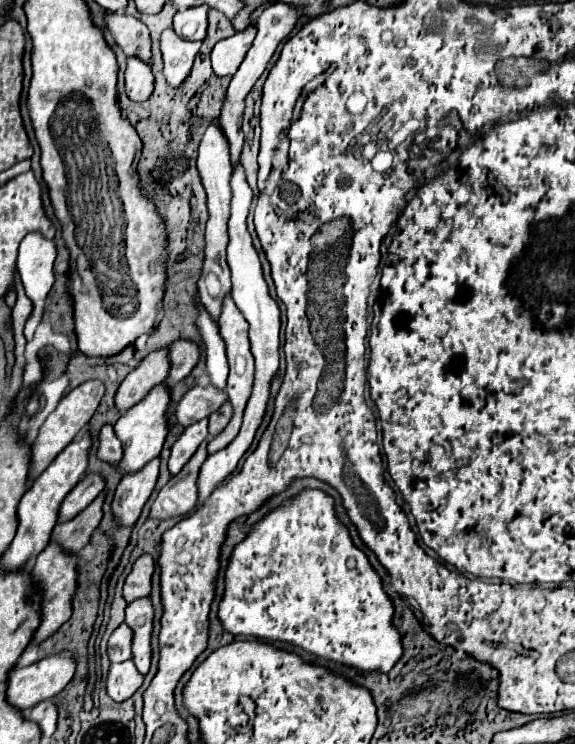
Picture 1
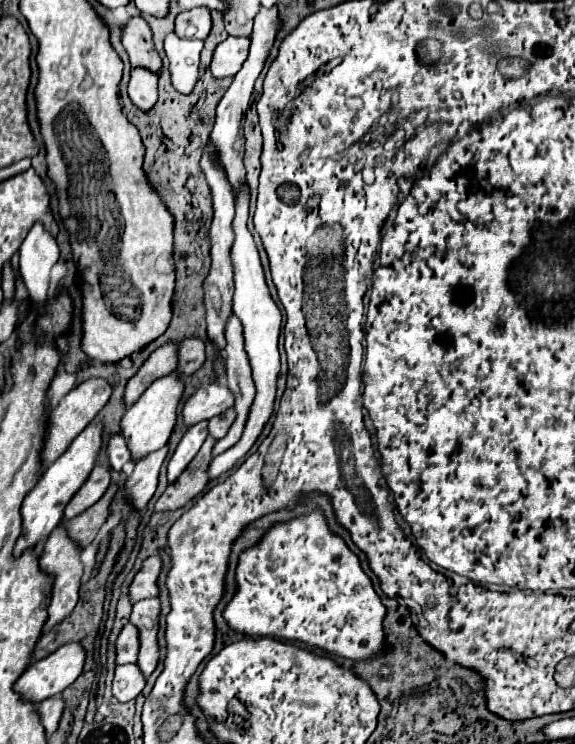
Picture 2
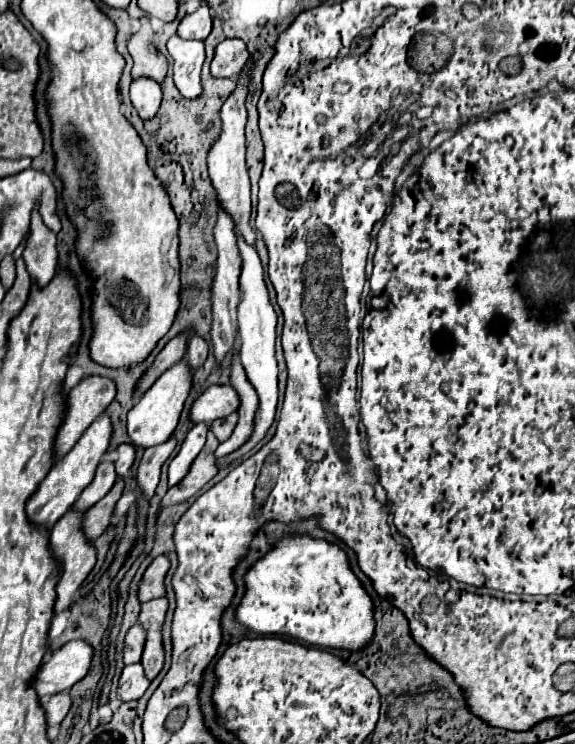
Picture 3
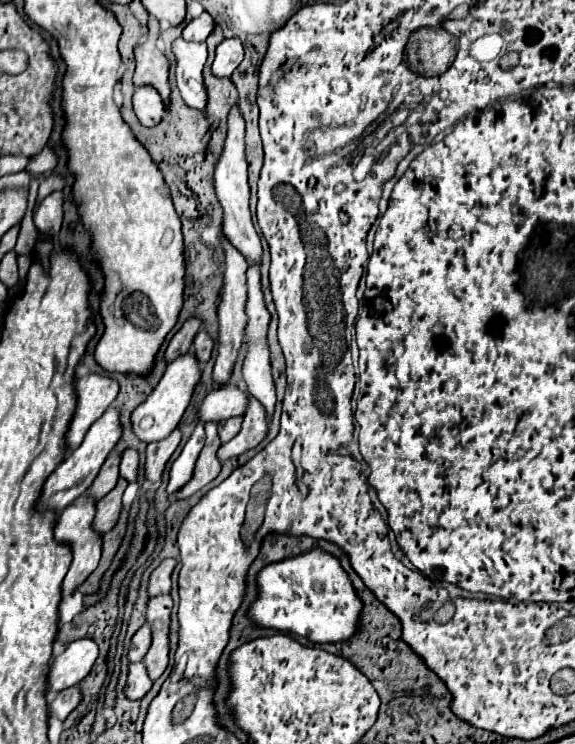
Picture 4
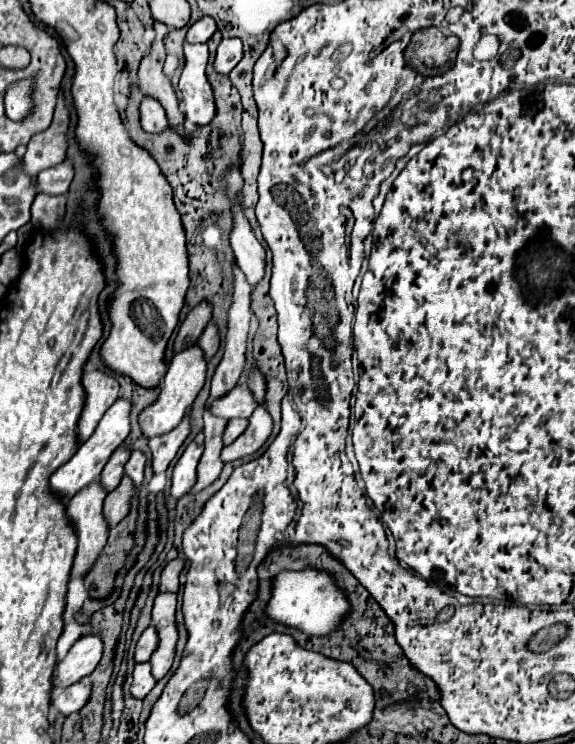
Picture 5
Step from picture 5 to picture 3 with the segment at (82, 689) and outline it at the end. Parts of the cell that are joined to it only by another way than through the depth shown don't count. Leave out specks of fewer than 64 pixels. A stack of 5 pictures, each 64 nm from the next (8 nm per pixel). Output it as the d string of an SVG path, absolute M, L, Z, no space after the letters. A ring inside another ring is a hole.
M68 690L50 696L50 700L44 700L42 708L44 708L44 714L46 714L46 724L48 726L60 724L64 720L64 716L68 714L68 710L70 710L70 694L68 694Z

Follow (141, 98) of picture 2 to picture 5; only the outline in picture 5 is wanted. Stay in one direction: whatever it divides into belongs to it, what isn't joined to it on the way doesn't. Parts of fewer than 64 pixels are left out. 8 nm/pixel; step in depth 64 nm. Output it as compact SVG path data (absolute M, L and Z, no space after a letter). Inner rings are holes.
M144 96L140 102L140 122L146 132L162 132L168 124L166 112L158 100L152 100L152 96Z

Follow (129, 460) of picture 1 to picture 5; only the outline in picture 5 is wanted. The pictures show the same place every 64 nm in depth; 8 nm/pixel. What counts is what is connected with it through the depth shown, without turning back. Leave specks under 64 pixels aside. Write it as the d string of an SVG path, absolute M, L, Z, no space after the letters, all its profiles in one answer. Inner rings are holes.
M198 346L178 352L166 370L166 376L162 378L158 398L150 406L146 406L138 416L142 434L146 438L152 438L152 436L162 436L164 432L170 432L172 428L176 428L180 424L180 420L184 418L186 410L190 408L190 404L194 402L196 394L204 386L204 376L206 376L206 362L204 362L204 354Z

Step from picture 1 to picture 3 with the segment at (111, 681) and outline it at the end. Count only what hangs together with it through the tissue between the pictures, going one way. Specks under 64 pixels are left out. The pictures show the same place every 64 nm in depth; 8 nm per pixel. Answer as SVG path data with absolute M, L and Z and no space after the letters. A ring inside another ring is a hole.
M132 664L132 666L124 666L120 678L118 678L118 696L124 702L130 700L138 700L146 688L150 686L150 680L144 676L142 664Z

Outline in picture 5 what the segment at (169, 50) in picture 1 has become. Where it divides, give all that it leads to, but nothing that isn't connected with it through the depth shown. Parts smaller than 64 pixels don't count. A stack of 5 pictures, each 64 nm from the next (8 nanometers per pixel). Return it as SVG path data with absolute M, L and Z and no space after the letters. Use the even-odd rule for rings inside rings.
M184 42L184 68L180 74L180 92L184 98L184 114L190 124L208 124L214 118L214 96L206 80L208 46Z

